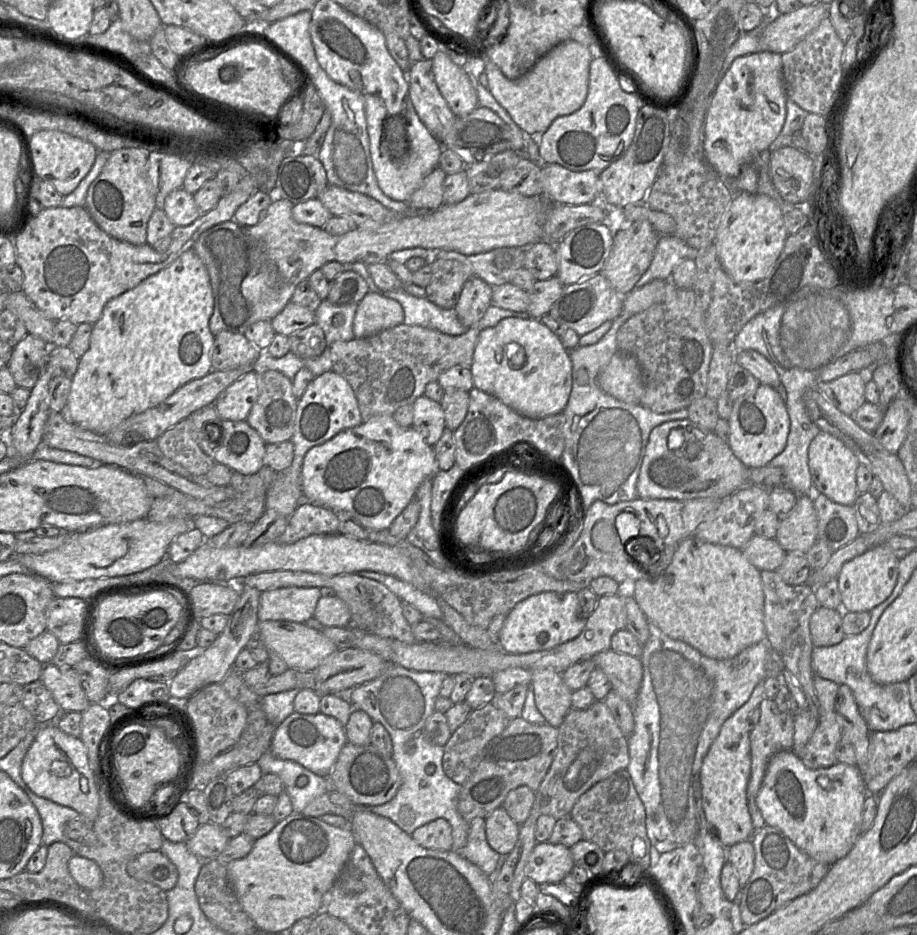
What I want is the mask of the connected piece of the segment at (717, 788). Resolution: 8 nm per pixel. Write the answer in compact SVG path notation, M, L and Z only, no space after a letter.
M761 680L747 702L725 720L703 759L700 771L702 806L706 820L714 827L718 839L727 848L751 839L755 833L746 796L751 772L748 717L764 698L764 680Z

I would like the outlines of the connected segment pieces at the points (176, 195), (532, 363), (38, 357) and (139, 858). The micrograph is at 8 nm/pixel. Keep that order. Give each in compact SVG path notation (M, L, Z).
M182 187L166 196L163 211L175 227L188 226L202 215L195 204L193 195Z
M519 317L504 318L500 320L495 326L480 330L473 353L473 361L470 371L475 388L496 397L520 415L528 418L544 418L563 412L567 405L572 389L572 362L570 358L570 351L562 345L561 338L557 337L549 328L541 323L540 319L534 319L531 317L527 319Z
M27 334L13 348L8 369L16 386L31 390L47 363L51 345L41 338Z
M160 850L148 851L133 857L127 864L128 874L169 891L178 881L178 870Z

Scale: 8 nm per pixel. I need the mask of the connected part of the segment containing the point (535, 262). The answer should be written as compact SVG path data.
M538 241L525 248L524 268L537 280L546 280L557 275L558 265L555 245Z

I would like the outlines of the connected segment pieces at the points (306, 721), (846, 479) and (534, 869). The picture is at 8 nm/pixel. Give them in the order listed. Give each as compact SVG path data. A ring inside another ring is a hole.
M294 711L276 727L270 751L279 759L295 761L318 776L328 777L347 742L344 726L337 719L321 712L301 714Z
M821 430L809 445L808 466L813 493L821 493L838 504L850 506L854 504L859 494L856 486L856 470L859 461L841 440Z
M537 842L526 863L526 877L537 885L562 883L573 867L570 848L562 844Z

